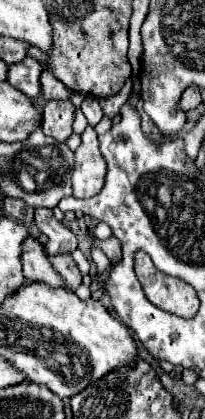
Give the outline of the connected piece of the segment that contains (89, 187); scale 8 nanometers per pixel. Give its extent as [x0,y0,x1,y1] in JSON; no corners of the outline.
[71,126,105,198]

